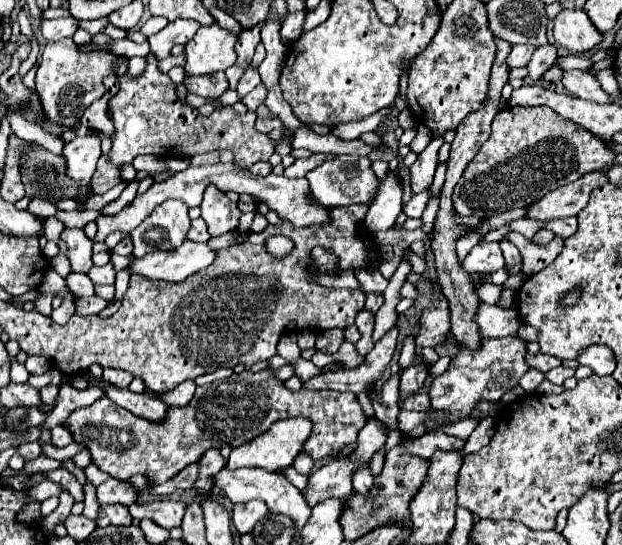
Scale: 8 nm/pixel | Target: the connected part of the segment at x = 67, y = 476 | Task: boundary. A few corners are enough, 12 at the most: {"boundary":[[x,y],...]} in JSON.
{"boundary":[[65,469],[45,471],[43,477],[83,501],[77,477]]}

